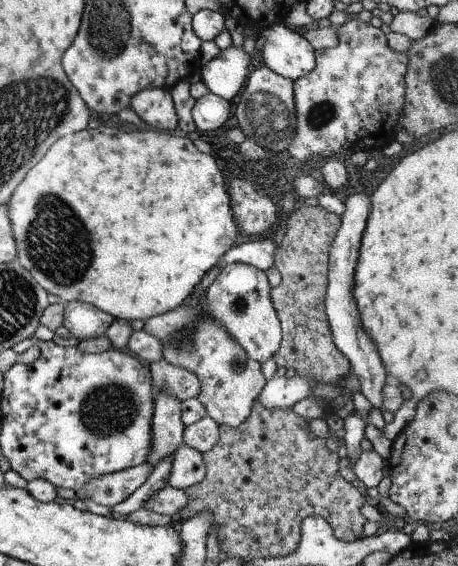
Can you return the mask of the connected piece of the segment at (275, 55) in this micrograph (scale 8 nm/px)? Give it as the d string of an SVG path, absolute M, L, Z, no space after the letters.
M284 22L264 27L259 33L264 38L260 56L266 68L291 81L312 70L313 48L303 35L288 29Z

